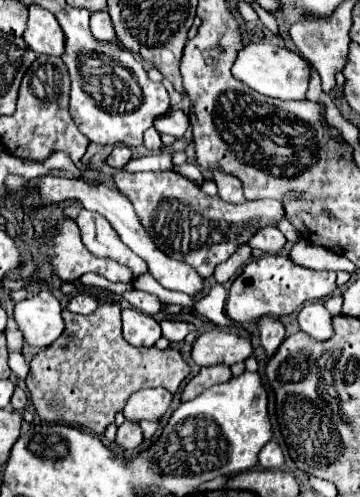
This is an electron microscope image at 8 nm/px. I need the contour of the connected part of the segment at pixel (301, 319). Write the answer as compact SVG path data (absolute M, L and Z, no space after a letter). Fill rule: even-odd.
M322 302L306 304L298 314L298 324L302 332L306 332L318 342L324 342L332 336L332 316Z

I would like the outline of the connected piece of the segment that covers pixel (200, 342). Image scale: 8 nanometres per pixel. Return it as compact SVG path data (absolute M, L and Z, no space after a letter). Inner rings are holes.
M224 330L204 332L192 346L192 360L198 366L214 366L214 364L232 366L236 362L244 362L250 356L252 356L250 340Z

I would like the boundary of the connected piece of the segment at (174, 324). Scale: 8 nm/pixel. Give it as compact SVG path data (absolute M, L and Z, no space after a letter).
M162 320L162 336L168 338L170 342L182 342L190 332L194 332L194 324L190 322L180 322L180 320Z

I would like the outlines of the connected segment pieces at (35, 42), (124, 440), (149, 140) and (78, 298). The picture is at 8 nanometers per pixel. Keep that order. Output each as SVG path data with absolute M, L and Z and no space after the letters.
M40 6L30 8L24 40L36 54L62 56L64 52L64 34L58 20Z
M124 422L122 426L118 426L118 434L116 434L116 442L122 446L122 448L136 448L140 442L142 442L142 428L138 422Z
M148 128L144 132L144 146L148 150L160 150L162 148L162 142L160 142L160 134L154 130L154 128Z
M76 294L68 302L68 310L78 312L78 314L90 314L90 312L96 310L96 306L98 306L98 302L92 296L88 296L88 294Z

